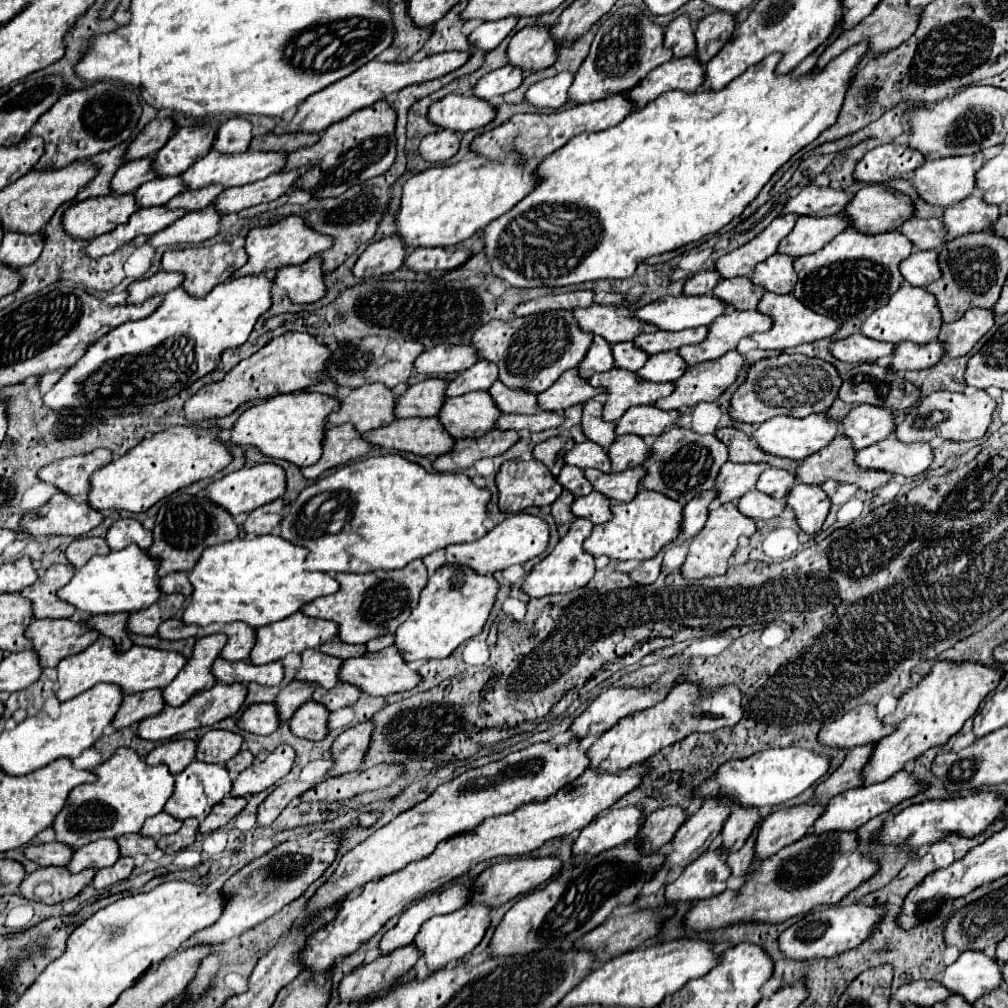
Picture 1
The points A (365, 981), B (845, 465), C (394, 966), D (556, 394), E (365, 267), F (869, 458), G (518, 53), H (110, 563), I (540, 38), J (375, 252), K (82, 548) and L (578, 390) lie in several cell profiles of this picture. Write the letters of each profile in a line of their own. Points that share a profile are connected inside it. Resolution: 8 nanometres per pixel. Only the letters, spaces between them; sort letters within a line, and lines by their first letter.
A C
B
D L
E J
F
G I
H
K

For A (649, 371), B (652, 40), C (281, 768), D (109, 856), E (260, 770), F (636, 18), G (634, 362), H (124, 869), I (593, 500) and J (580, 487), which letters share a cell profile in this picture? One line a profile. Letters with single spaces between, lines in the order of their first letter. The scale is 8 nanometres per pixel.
A
B F
C E
D
G
H
I
J

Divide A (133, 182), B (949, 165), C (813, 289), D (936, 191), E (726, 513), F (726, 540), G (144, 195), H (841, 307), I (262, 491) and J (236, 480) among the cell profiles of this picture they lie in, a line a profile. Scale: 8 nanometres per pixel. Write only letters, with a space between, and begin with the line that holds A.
A
B D
C H
E F
G
I J

